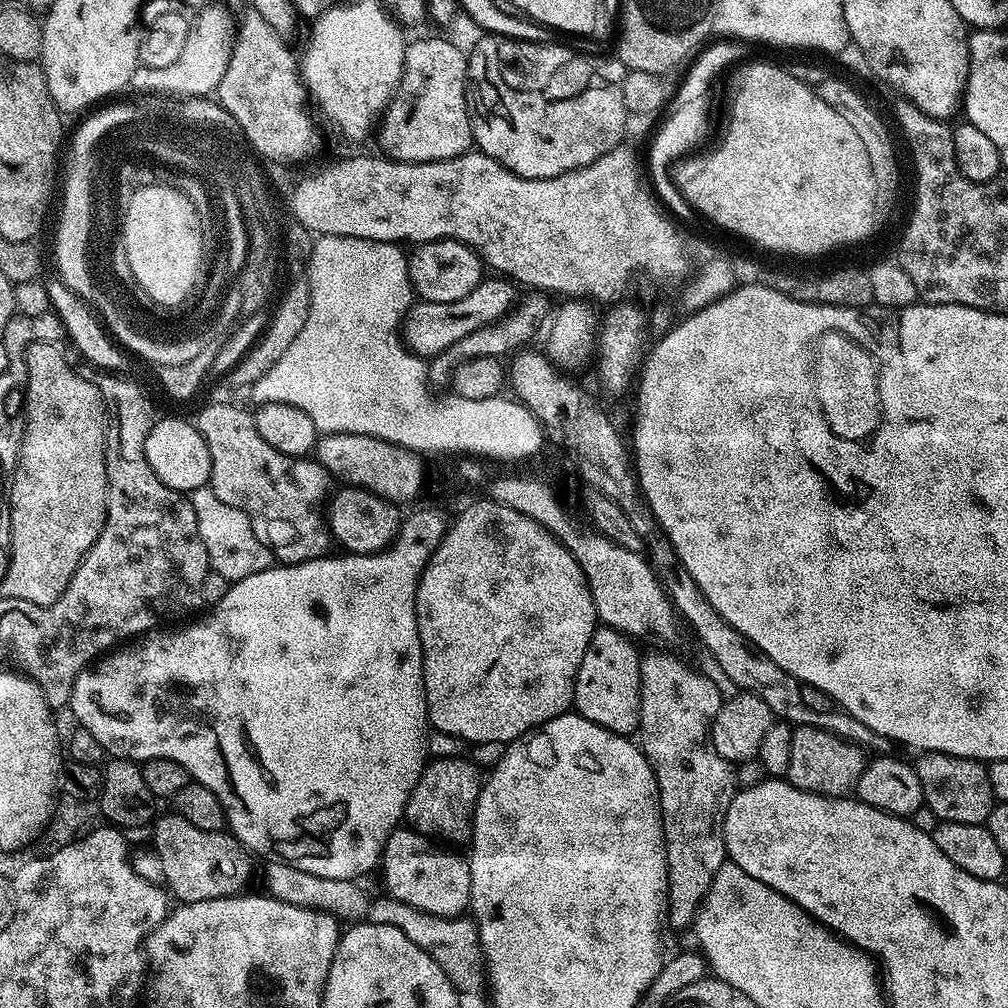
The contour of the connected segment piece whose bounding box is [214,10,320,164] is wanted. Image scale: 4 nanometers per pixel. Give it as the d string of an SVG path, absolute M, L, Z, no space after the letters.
M248 10L244 21L239 21L230 66L226 66L226 74L222 74L214 96L266 159L296 164L311 158L312 151L320 144L320 132L308 109L310 95L304 87L297 53L295 56L280 40L283 39L255 10Z

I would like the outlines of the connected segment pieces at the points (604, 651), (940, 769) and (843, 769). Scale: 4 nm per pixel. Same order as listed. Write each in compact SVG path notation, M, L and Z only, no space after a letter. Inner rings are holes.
M605 626L597 627L595 634L590 638L590 646L586 646L586 654L582 654L582 666L576 675L575 711L598 726L617 732L619 736L628 736L640 727L640 662L642 656L641 653L636 653L636 648L631 643L633 641L622 632Z
M920 752L914 760L918 782L922 782L924 804L937 821L984 824L994 803L987 767L981 761L958 758L954 754Z
M797 727L793 731L794 746L790 753L790 770L786 777L789 784L807 792L823 796L842 796L855 789L866 763L865 749L833 732L811 727Z

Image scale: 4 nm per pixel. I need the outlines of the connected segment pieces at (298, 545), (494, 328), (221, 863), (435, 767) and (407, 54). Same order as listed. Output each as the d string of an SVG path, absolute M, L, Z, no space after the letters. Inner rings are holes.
M208 404L194 416L194 423L210 450L212 492L218 494L226 506L234 506L234 510L242 510L242 514L250 518L250 526L254 526L254 534L258 534L258 542L266 545L281 565L321 560L329 555L331 548L328 547L334 544L326 519L326 505L330 500L330 475L316 458L287 456L274 450L274 446L270 446L270 442L258 434L255 415L236 404Z
M528 294L524 301L517 303L511 312L507 312L501 320L496 320L492 324L487 324L484 328L474 330L474 334L466 334L466 338L458 338L458 342L454 342L454 346L450 346L442 354L431 357L427 361L428 365L428 378L433 385L439 384L447 385L453 377L453 372L459 367L460 364L467 362L470 359L477 359L480 356L493 356L497 358L505 358L504 356L511 357L517 350L523 349L523 344L528 344L536 336L536 331L549 319L550 308L548 312L549 297L544 294Z
M175 814L162 816L154 824L156 856L160 859L160 872L165 880L163 883L175 899L177 896L177 901L193 904L214 898L239 896L247 889L244 887L252 876L253 857L235 836L227 831L198 830L198 826L190 826L186 818Z
M462 756L437 757L425 765L404 811L405 823L412 831L448 844L465 845L471 841L472 818L483 781L482 772L480 776L479 770L464 759Z
M428 36L425 40L416 40L407 45L404 49L404 69L402 70L402 78L400 85L396 87L396 92L392 95L392 101L382 113L382 119L378 124L378 136L380 132L380 148L379 151L387 156L389 160L401 160L407 164L425 164L426 162L438 162L439 160L449 160L455 156L469 151L473 147L472 123L468 117L468 94L466 85L468 82L468 57L465 49L460 49L458 45L451 44L448 40L443 40L440 36Z

